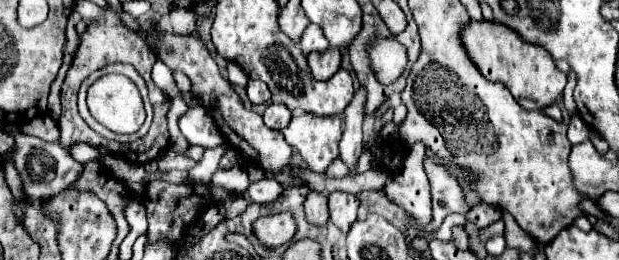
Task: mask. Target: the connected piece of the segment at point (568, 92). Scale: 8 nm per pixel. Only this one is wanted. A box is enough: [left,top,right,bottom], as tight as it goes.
[563,71,577,114]

